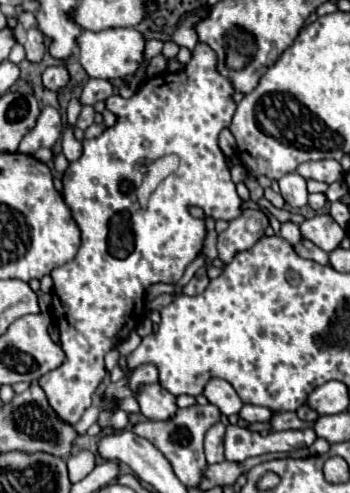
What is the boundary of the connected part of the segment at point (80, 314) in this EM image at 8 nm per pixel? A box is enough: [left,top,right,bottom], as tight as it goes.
[39,43,243,425]

